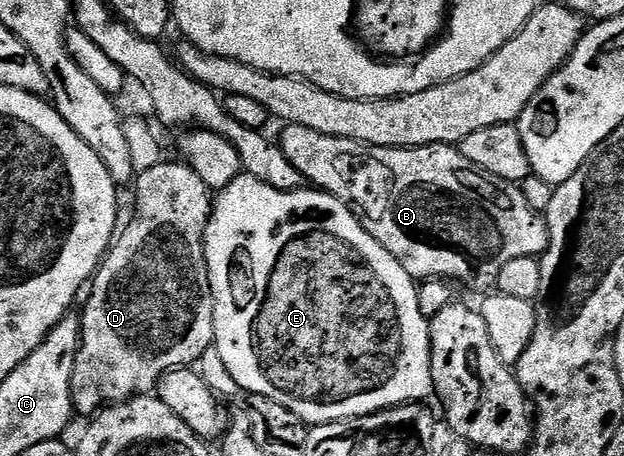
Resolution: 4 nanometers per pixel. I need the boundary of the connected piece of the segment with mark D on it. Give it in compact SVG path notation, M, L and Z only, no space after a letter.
M160 162L136 175L135 217L124 232L122 229L118 233L90 281L91 297L81 311L79 349L75 352L71 378L71 402L76 413L95 414L112 402L154 393L166 372L194 365L214 345L215 303L203 245L213 192L186 162L178 163Z

